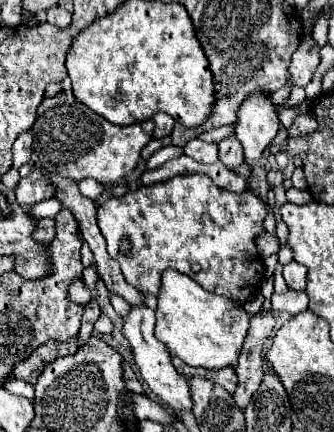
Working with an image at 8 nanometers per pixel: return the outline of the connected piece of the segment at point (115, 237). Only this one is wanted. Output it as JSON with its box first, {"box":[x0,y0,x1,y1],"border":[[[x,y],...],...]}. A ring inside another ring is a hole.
{"box":[97,175,267,303],"border":[[[177,175],[173,179],[155,183],[155,185],[141,185],[133,193],[129,191],[123,197],[111,197],[97,209],[97,225],[107,241],[107,253],[119,261],[127,283],[131,283],[139,291],[149,291],[153,295],[159,293],[159,279],[167,267],[173,267],[191,279],[195,279],[205,291],[223,295],[235,303],[243,303],[251,299],[261,285],[263,279],[263,259],[255,249],[255,237],[265,229],[263,219],[267,215],[265,203],[253,195],[251,191],[245,193],[231,193],[217,187],[207,175]],[[129,235],[131,251],[129,255],[119,253],[121,237]]]}

